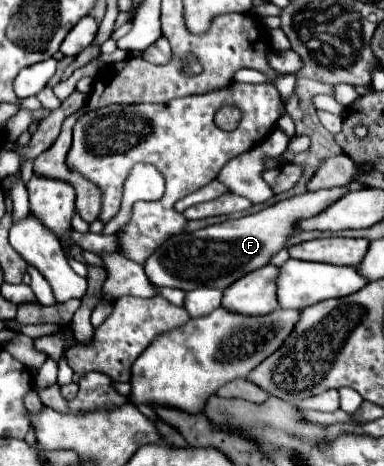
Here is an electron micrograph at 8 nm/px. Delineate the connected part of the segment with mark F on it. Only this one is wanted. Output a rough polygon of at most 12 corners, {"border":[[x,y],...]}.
{"border":[[320,189],[164,241],[154,285],[226,289],[264,267],[302,217],[346,193]]}

